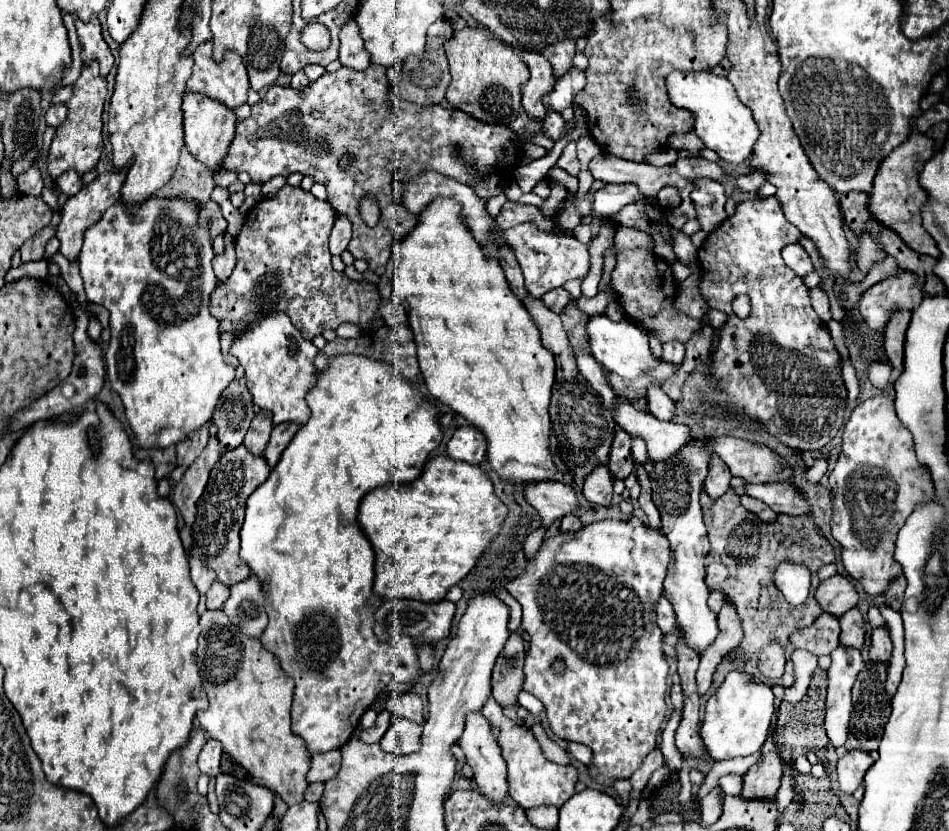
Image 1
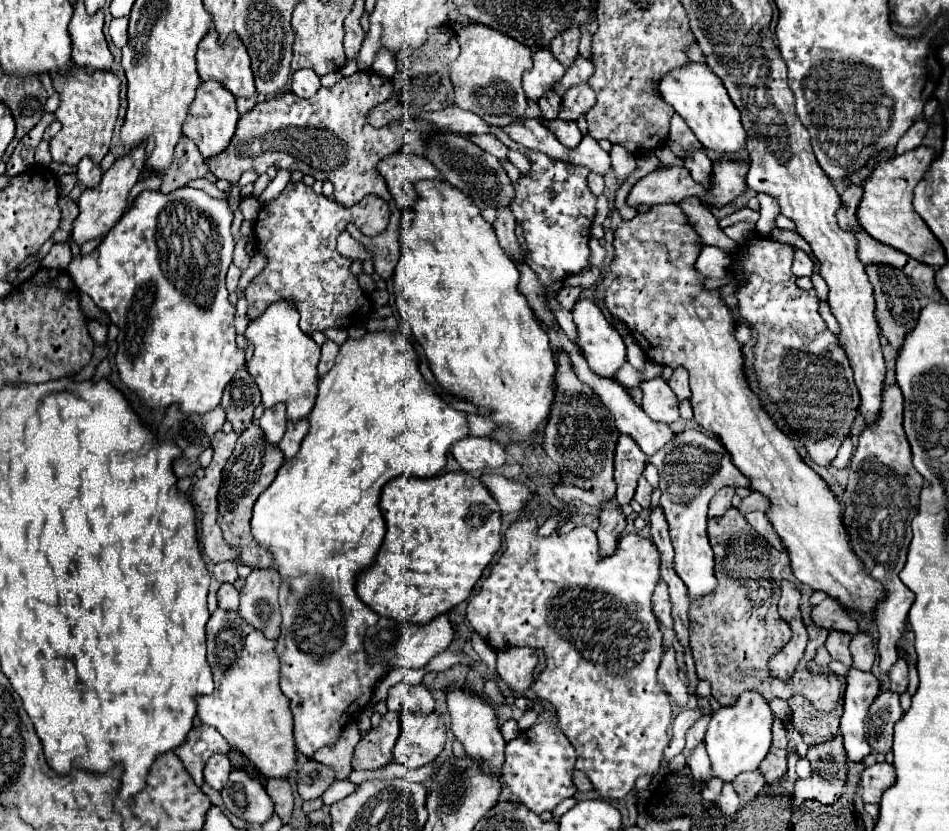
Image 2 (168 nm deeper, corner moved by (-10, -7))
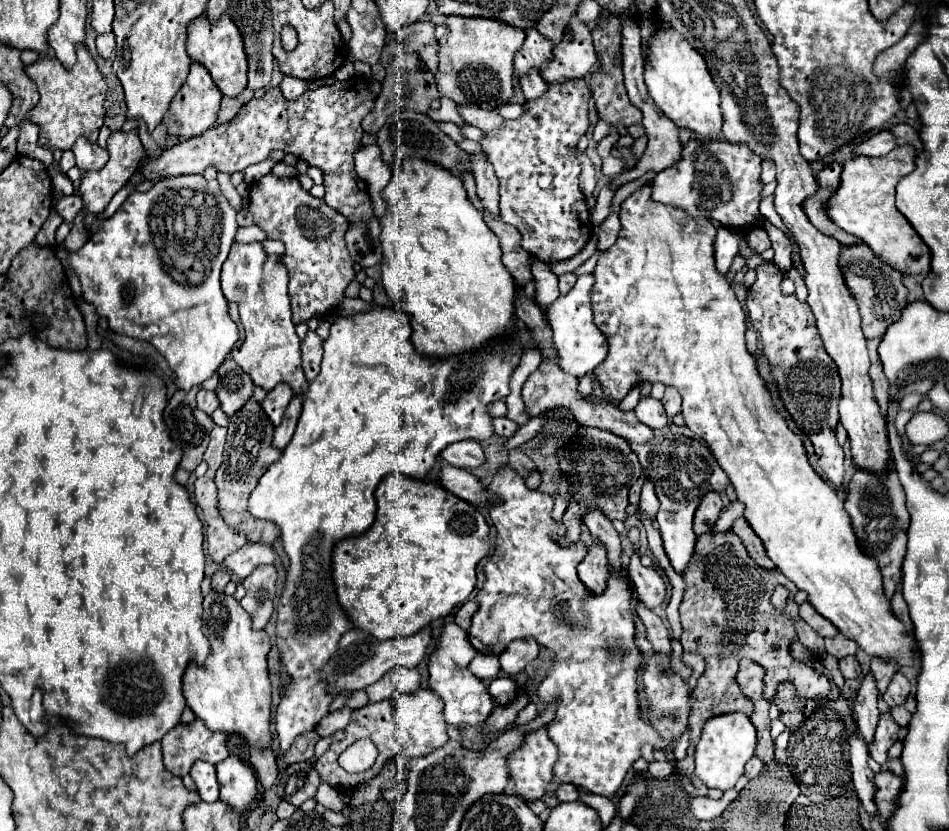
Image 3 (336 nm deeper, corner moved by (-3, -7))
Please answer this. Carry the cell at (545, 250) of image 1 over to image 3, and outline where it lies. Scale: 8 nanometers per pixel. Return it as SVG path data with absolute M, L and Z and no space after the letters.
M571 78L563 84L549 84L547 92L539 100L527 100L523 104L525 112L521 118L505 120L497 132L485 132L479 142L489 162L495 166L495 174L499 178L501 218L521 232L521 246L545 264L555 264L559 260L575 256L591 236L589 210L585 206L585 196L579 190L581 162L575 156L579 138L585 136L591 126L589 98L591 90L583 78Z

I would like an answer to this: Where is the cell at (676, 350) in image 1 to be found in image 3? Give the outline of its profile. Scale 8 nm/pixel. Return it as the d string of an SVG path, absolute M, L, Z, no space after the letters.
M665 388L665 396L661 402L663 402L663 408L669 418L673 418L675 414L681 412L681 396L679 396L679 392L675 392L675 388Z

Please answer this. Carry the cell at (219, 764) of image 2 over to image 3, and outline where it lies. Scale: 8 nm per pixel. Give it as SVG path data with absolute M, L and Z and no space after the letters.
M195 762L191 768L191 778L197 786L197 792L201 796L201 800L205 802L215 802L219 796L215 796L215 788L219 788L217 784L217 776L215 776L215 766L209 762Z

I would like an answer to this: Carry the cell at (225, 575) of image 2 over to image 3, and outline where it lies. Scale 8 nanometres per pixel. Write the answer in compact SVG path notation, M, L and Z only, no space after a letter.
M247 542L239 552L223 560L223 568L227 568L237 580L245 580L257 566L273 564L273 562L275 562L275 552L271 544Z

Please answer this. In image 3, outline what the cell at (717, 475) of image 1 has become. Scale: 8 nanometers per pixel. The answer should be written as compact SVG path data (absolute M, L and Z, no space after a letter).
M707 492L701 498L701 504L699 504L699 508L695 512L695 520L693 520L693 530L697 536L713 530L721 508L723 508L723 504L721 504L721 498L717 492Z

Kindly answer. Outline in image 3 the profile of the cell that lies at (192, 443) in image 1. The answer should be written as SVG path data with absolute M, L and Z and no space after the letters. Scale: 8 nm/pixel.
M199 388L199 394L197 394L197 408L207 412L209 416L213 414L215 408L219 408L219 404L215 404L217 400L217 394L211 392L211 390L205 390L205 388Z

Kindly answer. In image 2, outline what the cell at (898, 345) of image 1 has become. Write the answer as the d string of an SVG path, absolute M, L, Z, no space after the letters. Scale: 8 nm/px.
M866 266L868 278L874 286L874 298L876 298L876 318L880 328L884 330L884 336L888 338L890 346L894 350L900 350L904 344L904 338L910 330L914 330L920 314L920 302L916 298L916 290L910 284L910 280L898 272L896 268L886 268L886 266Z

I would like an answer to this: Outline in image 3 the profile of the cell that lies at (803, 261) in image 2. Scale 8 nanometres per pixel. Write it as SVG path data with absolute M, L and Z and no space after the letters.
M769 220L763 222L763 228L767 230L767 234L771 238L771 244L773 244L773 250L775 250L773 260L777 262L777 266L781 270L789 270L793 266L793 262L791 262L791 242L789 242L787 234L783 234L783 230L775 228Z

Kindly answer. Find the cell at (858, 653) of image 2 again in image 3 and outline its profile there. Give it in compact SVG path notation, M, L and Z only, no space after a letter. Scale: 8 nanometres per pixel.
M845 656L839 660L839 670L843 674L843 678L857 678L861 674L861 666L857 662L857 658L853 656Z

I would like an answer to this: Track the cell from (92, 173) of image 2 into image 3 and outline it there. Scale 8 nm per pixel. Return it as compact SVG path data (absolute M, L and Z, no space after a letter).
M79 138L75 142L75 146L71 148L71 152L75 154L75 160L77 160L77 166L83 170L83 172L89 172L89 170L99 170L107 164L109 160L109 154L105 148L101 148L99 144L93 144L89 142L87 138Z

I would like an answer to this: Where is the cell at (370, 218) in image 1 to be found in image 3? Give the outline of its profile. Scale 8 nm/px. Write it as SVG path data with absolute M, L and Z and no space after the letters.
M267 174L257 182L249 184L249 212L255 216L255 224L261 226L269 238L281 240L287 248L285 256L281 258L289 270L289 300L293 312L293 324L307 322L313 316L323 316L331 308L339 306L343 300L343 292L347 284L355 278L353 258L345 246L345 230L349 226L345 216L339 216L333 208L329 208L323 200L313 198L307 190L301 188L297 178L279 178L275 174Z

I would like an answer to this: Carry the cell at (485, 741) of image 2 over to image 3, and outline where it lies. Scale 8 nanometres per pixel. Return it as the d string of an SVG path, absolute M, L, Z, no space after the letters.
M455 622L445 624L443 632L437 640L437 648L429 656L427 668L429 668L429 688L435 690L441 696L441 700L445 702L443 714L445 714L447 724L461 726L461 722L465 722L467 726L473 726L473 728L481 726L495 706L483 680L479 680L477 676L473 676L469 672L469 662L475 656L477 656L477 652L471 646L471 642L467 640L467 632L463 628L459 628Z

